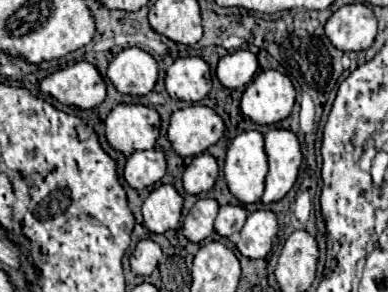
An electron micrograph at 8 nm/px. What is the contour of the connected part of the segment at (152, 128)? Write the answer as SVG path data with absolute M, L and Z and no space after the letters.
M117 105L105 119L105 139L123 155L147 151L157 141L159 115L151 107Z

